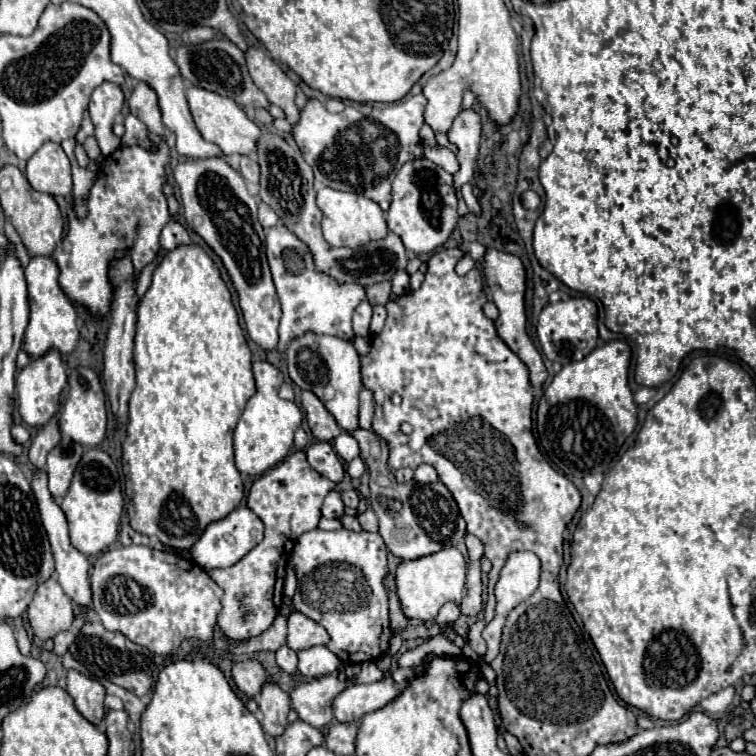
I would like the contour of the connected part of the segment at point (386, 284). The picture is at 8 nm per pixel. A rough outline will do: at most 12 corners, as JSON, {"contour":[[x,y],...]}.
{"contour":[[391,281],[367,287],[373,305],[385,305],[391,295]]}

